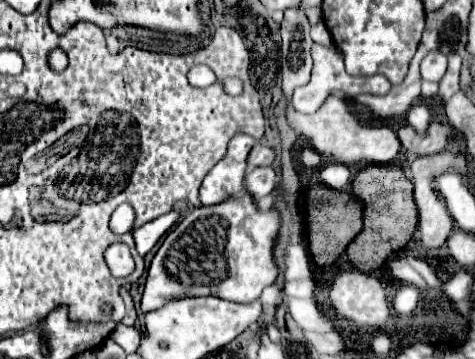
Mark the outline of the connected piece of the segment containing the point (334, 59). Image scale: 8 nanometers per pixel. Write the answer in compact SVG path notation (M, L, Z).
M314 44L312 46L312 58L314 58L314 68L312 68L312 78L310 78L310 82L306 84L306 86L300 86L300 88L296 88L294 90L294 106L296 106L296 110L300 110L300 112L306 112L306 114L310 114L310 112L314 112L316 108L320 108L326 100L328 100L328 96L332 94L332 92L336 92L336 90L340 90L340 92L344 92L348 98L356 98L358 94L386 94L390 88L392 88L392 84L384 78L384 76L380 76L380 74L376 74L376 76L364 76L364 78L360 78L360 76L350 76L346 70L344 70L344 60L342 60L342 54L340 54L340 50L336 48L336 46L330 46L330 48L326 48L326 46L320 46L320 44Z

